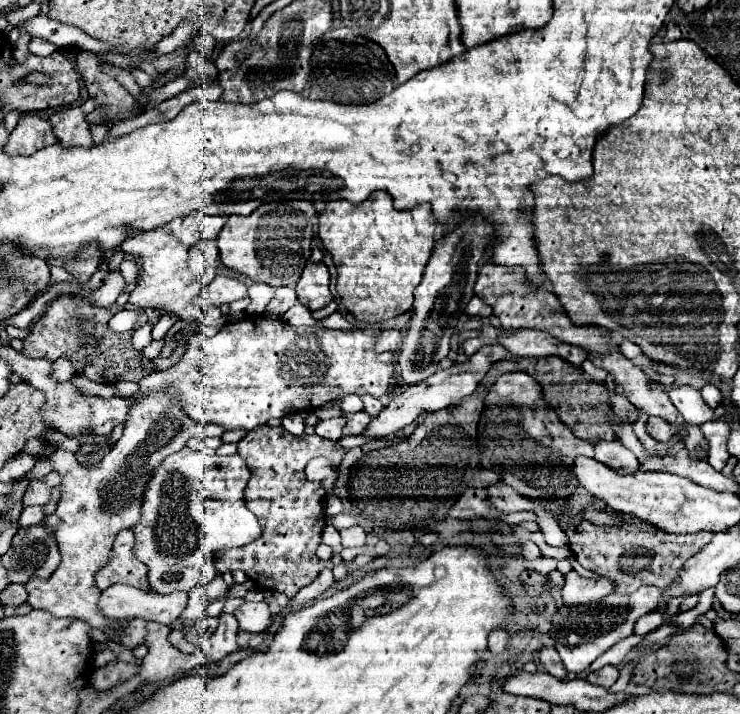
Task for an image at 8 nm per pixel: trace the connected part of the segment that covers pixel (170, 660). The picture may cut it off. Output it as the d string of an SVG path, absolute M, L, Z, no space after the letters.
M160 623L146 625L144 643L148 647L148 653L142 659L140 673L124 681L120 687L116 687L116 693L120 697L132 693L142 683L158 683L164 679L182 677L200 665L200 659L190 659L190 655L184 655L176 647L172 647L168 641L168 633L170 633L168 625L160 625Z

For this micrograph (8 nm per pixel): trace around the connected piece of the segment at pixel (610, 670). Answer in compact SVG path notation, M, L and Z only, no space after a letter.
M612 665L602 667L602 669L596 671L596 673L588 673L588 677L586 677L588 683L600 685L600 687L610 687L616 679L618 679L618 667L612 667Z

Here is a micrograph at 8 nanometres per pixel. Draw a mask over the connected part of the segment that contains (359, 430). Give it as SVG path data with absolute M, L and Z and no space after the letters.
M364 411L358 413L346 413L346 427L344 427L344 435L362 435L366 425L370 423L370 415L366 415Z

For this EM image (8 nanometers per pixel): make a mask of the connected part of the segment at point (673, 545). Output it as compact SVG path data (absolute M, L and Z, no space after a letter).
M578 487L576 495L572 495L562 505L558 523L562 531L568 535L570 549L574 551L576 561L602 577L610 577L616 585L616 593L632 593L640 589L644 583L656 585L658 589L666 589L676 579L676 573L680 571L682 563L712 539L712 533L698 533L698 535L660 533L660 529L630 515L624 515L622 521L616 521L614 525L596 525L584 517L584 511L590 507L612 513L612 509L604 501L598 501L590 491Z

